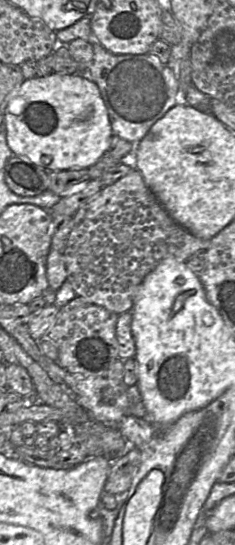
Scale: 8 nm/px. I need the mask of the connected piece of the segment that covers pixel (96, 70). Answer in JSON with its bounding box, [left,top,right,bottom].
[56,17,211,144]

